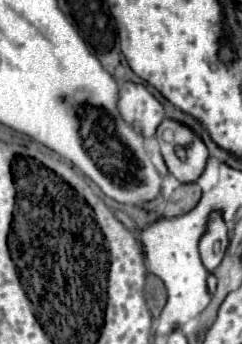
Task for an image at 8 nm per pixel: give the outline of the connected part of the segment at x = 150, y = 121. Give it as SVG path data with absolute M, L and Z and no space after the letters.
M125 82L119 90L117 108L123 120L137 128L145 138L155 136L157 126L165 120L163 104L143 84Z

